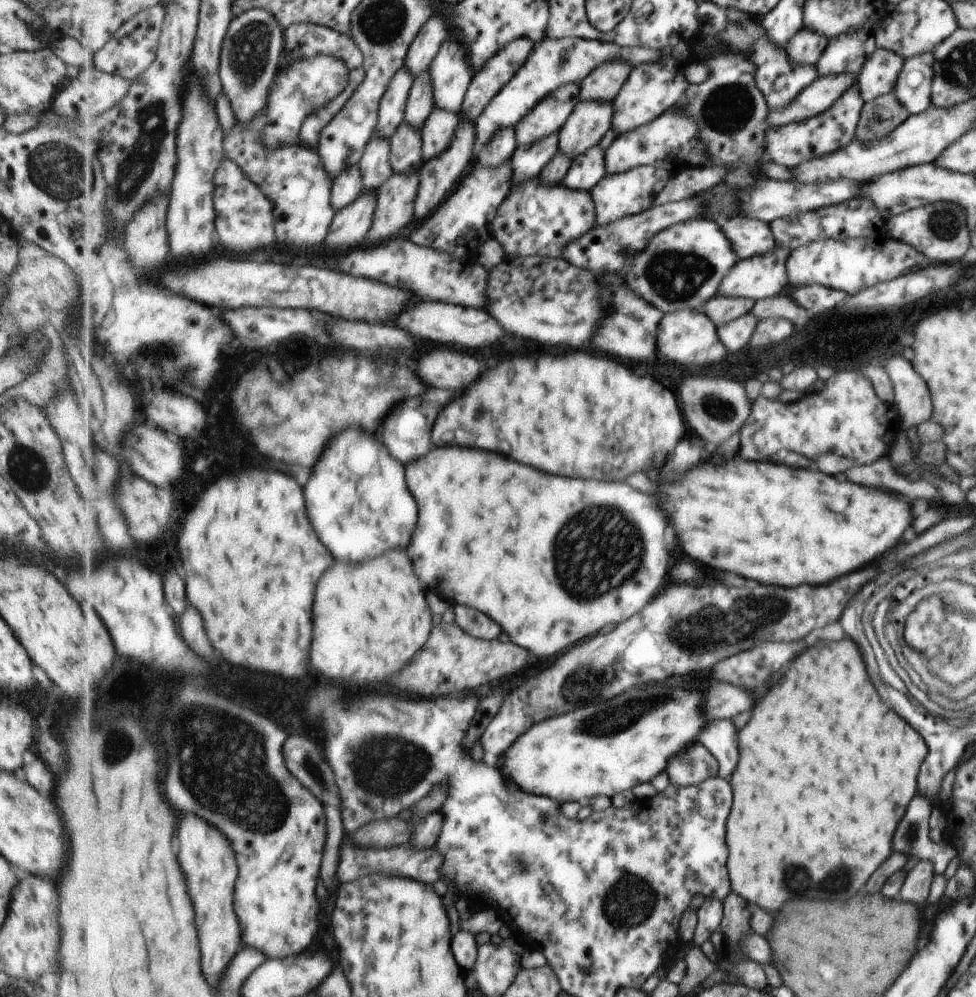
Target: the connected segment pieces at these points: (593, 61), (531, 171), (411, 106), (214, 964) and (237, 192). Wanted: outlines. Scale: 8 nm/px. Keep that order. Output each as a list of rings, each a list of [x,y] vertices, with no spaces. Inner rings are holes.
[[[545,38],[534,44],[534,49],[522,64],[522,67],[515,73],[515,76],[492,98],[492,101],[484,108],[484,111],[476,118],[477,124],[477,148],[481,150],[483,144],[487,144],[497,130],[503,126],[515,126],[530,113],[539,101],[549,97],[551,93],[558,92],[563,85],[581,84],[601,65],[609,61],[627,61],[637,65],[655,64],[666,57],[667,52],[655,49],[639,47],[622,47],[617,43],[608,43],[595,39],[584,38]]]
[[[560,130],[531,146],[519,146],[512,156],[515,186],[520,187],[529,179],[539,177],[557,150],[560,150]]]
[[[427,69],[414,79],[408,103],[406,120],[411,126],[421,129],[436,106],[432,72]]]
[[[187,814],[183,818],[179,826],[179,838],[179,862],[187,874],[191,898],[197,910],[199,938],[203,946],[203,972],[207,978],[219,978],[243,944],[241,934],[246,934],[246,927],[241,930],[243,922],[236,911],[240,875],[238,858],[235,858],[234,846],[229,838],[197,814]]]
[[[225,158],[223,166],[219,166],[219,174],[215,174],[214,207],[218,214],[217,240],[235,254],[253,252],[261,248],[269,248],[275,242],[274,204],[263,194],[258,184],[255,184],[244,170],[231,159]]]

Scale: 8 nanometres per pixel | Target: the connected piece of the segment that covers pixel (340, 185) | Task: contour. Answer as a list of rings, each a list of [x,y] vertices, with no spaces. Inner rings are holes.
[[[360,164],[343,169],[335,178],[332,188],[332,205],[336,211],[349,206],[364,189],[364,178]]]

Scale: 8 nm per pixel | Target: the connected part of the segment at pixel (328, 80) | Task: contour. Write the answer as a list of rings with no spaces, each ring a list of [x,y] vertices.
[[[316,55],[314,59],[296,60],[289,66],[282,65],[267,96],[266,113],[269,124],[264,131],[264,141],[270,147],[280,147],[301,138],[306,118],[315,109],[337,98],[348,85],[349,77],[348,66],[337,55]]]

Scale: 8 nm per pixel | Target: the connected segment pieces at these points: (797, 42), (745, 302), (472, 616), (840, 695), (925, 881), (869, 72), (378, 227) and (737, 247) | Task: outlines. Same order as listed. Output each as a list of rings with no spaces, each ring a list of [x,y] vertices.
[[[802,26],[787,40],[784,50],[792,65],[813,65],[827,41],[823,33]]]
[[[715,295],[703,308],[703,312],[716,324],[725,325],[743,315],[749,314],[754,306],[750,298]]]
[[[457,604],[453,610],[456,614],[457,625],[473,637],[493,641],[503,632],[503,628],[493,618],[489,618],[487,614],[479,612],[471,606]]]
[[[841,638],[837,642],[819,642],[817,646],[807,646],[795,662],[791,662],[791,668],[787,668],[781,678],[767,690],[767,694],[753,706],[751,718],[747,726],[739,732],[741,742],[741,762],[731,778],[731,786],[735,786],[735,806],[731,810],[731,818],[727,822],[727,844],[731,850],[729,858],[729,870],[731,870],[731,882],[735,886],[735,892],[747,898],[747,902],[775,912],[781,908],[785,900],[791,898],[819,898],[819,900],[841,900],[845,896],[855,894],[867,878],[873,874],[873,870],[889,856],[891,852],[891,834],[901,820],[909,800],[917,792],[917,768],[921,760],[925,758],[928,748],[923,744],[923,738],[909,728],[897,714],[889,710],[889,706],[879,700],[877,692],[873,690],[863,660],[855,648],[853,642],[847,638]]]
[[[918,861],[904,878],[899,889],[899,898],[905,902],[923,904],[927,898],[927,890],[930,888],[932,878],[935,876],[931,861]]]
[[[875,49],[861,65],[857,86],[865,101],[893,90],[904,60],[894,52]]]
[[[421,168],[411,174],[393,173],[381,186],[373,226],[365,245],[375,246],[392,239],[414,220]]]
[[[735,215],[720,222],[722,231],[732,242],[738,260],[769,253],[777,246],[768,223]]]

